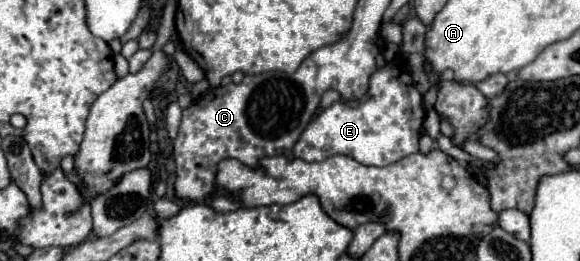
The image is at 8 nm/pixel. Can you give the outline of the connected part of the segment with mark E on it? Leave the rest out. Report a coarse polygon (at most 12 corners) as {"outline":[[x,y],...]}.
{"outline":[[402,60],[370,100],[334,102],[294,146],[306,162],[346,154],[388,166],[418,152],[422,94]]}

